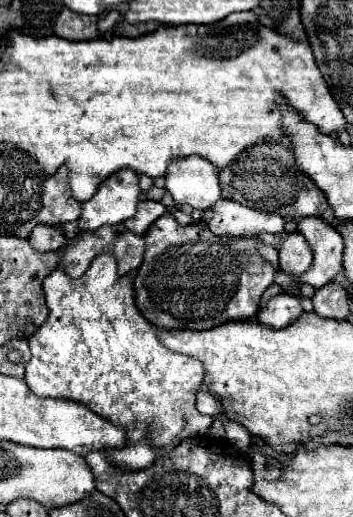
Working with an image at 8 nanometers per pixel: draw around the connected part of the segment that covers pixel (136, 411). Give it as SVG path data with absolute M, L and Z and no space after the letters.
M113 254L95 256L81 278L67 276L63 268L53 270L49 278L43 280L43 292L49 318L41 324L39 332L27 340L33 356L27 362L25 382L37 396L77 400L119 428L135 428L127 430L129 444L125 450L107 452L107 458L113 464L129 470L141 470L151 466L157 456L165 456L165 452L149 452L151 446L177 446L177 442L193 434L203 434L209 428L213 418L203 416L195 408L195 396L203 384L201 362L191 356L175 354L161 344L157 328L137 310L131 276L117 274Z

